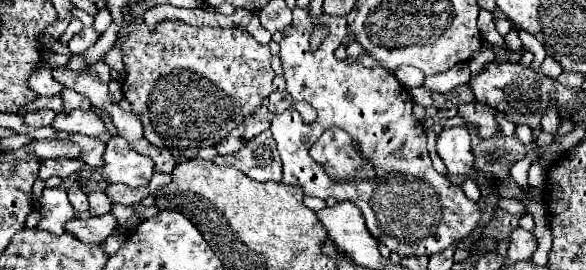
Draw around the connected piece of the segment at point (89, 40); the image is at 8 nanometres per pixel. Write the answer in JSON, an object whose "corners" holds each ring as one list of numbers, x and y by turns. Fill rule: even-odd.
{"corners":[[82,28,78,34,74,34,74,38,70,40,68,48,72,54,82,54,86,48,90,48,94,42,98,40,98,34,94,32,94,28]]}

